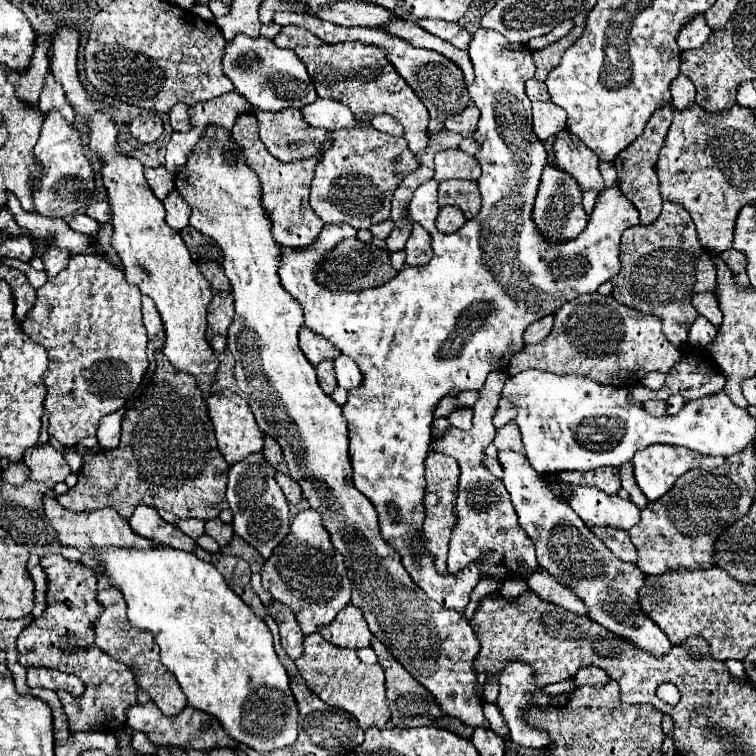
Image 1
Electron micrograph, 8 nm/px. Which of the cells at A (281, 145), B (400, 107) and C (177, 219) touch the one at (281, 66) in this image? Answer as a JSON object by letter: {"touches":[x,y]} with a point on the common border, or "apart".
{"A":{"touches":[274,111]},"B":{"touches":[300,61]},"C":"apart"}

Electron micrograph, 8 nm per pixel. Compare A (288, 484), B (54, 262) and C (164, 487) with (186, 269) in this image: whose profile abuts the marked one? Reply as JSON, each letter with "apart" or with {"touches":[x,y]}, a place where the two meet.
{"A":"apart","B":"apart","C":{"touches":[185,372]}}

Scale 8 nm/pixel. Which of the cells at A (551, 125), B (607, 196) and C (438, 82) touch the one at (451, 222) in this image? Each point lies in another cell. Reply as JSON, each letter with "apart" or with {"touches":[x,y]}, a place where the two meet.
{"A":"apart","B":{"touches":[443,231]},"C":"apart"}

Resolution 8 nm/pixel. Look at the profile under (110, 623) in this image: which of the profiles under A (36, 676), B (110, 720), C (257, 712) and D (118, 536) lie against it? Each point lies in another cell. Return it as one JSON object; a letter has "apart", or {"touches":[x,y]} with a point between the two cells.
{"A":"apart","B":{"touches":[103,649]},"C":{"touches":[154,641]},"D":"apart"}

